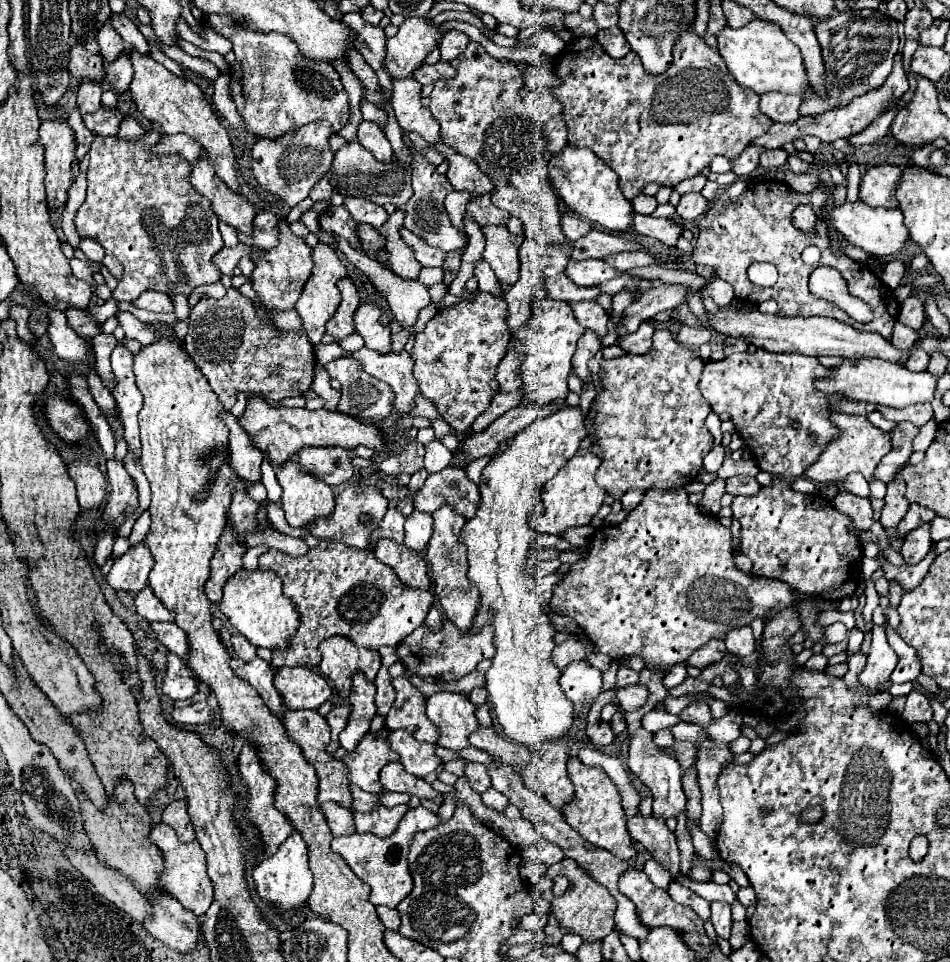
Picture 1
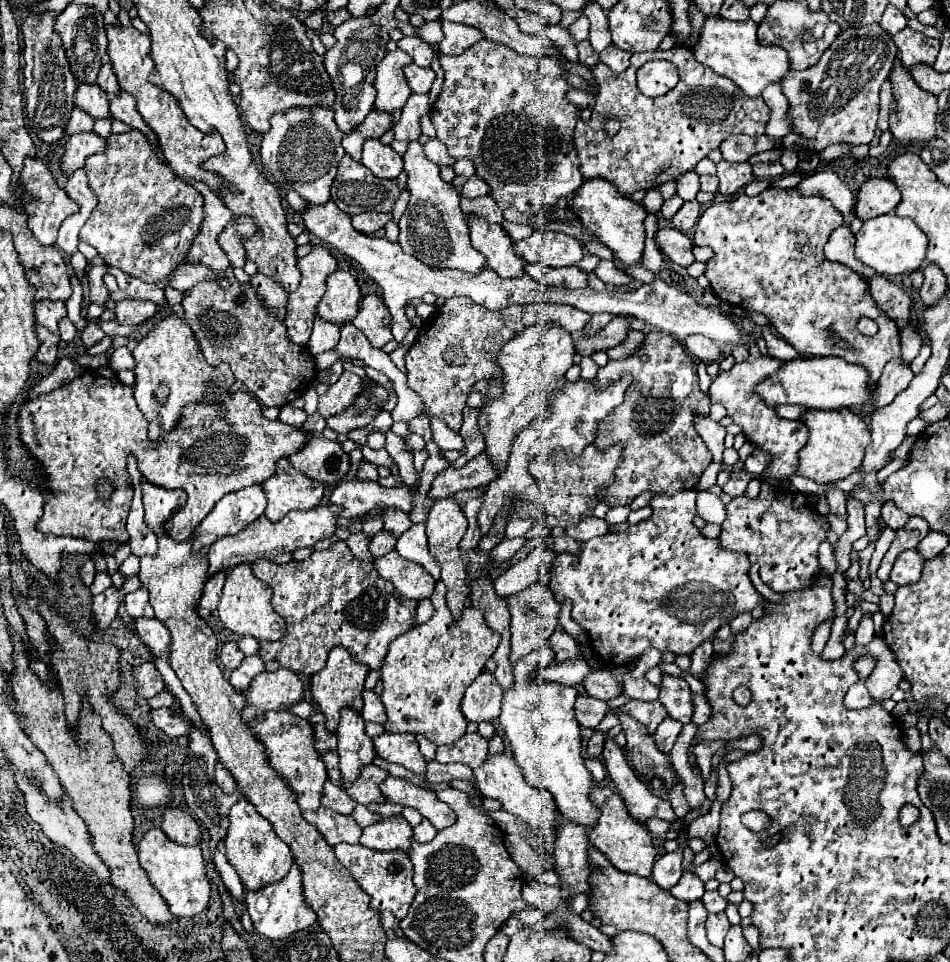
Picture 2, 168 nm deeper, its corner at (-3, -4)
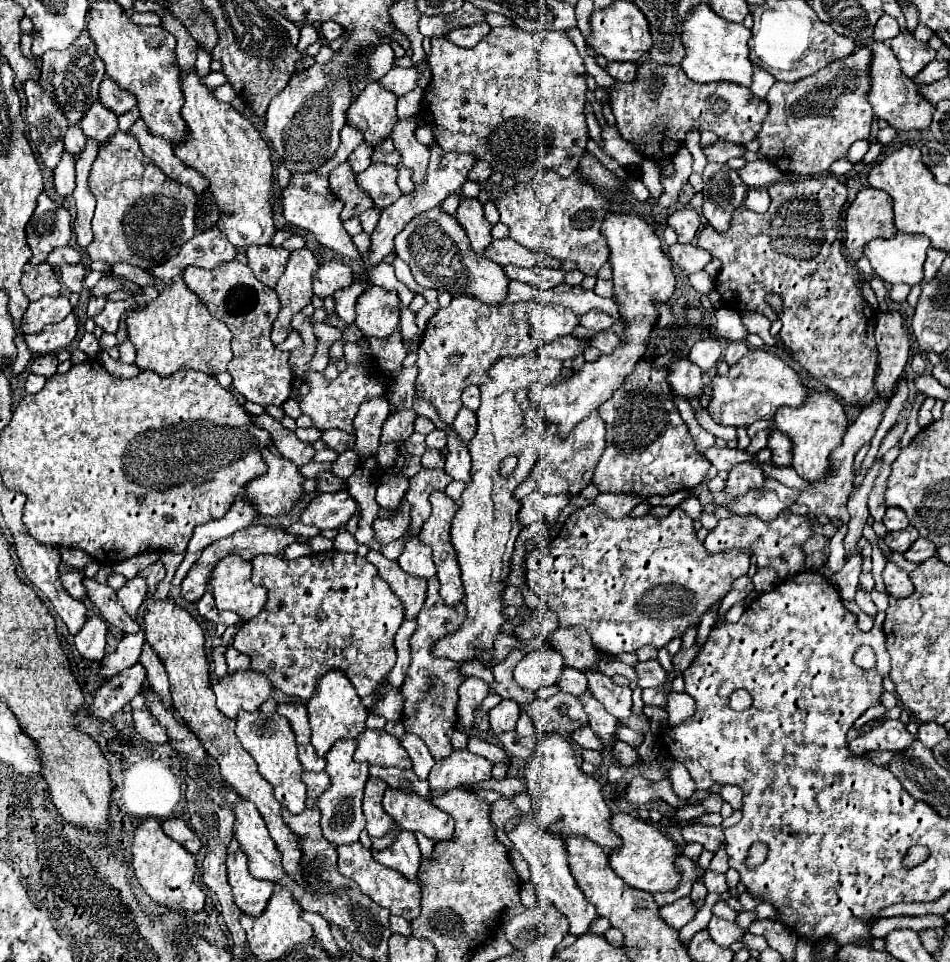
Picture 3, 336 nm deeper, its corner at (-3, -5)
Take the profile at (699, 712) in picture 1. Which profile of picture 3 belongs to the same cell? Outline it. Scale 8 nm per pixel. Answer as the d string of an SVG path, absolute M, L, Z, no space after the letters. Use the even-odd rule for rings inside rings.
M645 661L645 663L637 663L635 667L637 675L639 675L639 687L665 687L669 683L669 677L665 673L665 669L659 665L659 661Z

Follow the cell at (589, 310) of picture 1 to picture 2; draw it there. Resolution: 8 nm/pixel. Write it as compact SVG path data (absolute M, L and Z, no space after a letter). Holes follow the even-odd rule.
M463 296L445 300L445 304L423 322L415 344L405 356L407 386L423 398L427 412L431 412L435 418L441 418L451 430L459 432L471 386L477 380L491 380L493 358L507 340L529 326L547 322L555 322L567 332L575 334L585 328L587 320L591 320L587 312L567 308L567 304L525 304L503 310L487 310L479 304L471 304L471 300Z

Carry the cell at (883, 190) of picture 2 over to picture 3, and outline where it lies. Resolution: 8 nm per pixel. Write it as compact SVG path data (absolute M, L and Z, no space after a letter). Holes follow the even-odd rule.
M863 189L857 193L855 201L845 213L845 251L851 259L857 259L863 253L863 245L875 237L891 237L895 233L893 225L893 201L881 189Z

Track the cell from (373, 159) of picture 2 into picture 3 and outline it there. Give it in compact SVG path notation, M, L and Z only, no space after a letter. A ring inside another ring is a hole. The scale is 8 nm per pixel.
M371 163L365 171L357 175L359 187L371 195L375 201L375 207L389 207L395 203L401 195L397 187L397 175L399 169L395 165L383 165L383 163Z

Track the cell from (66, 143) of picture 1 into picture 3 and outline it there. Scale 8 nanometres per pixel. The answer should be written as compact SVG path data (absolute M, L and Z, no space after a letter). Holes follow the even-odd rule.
M47 193L39 195L37 209L27 223L27 243L33 249L31 263L43 263L51 249L69 245L73 239L71 213L63 207L57 207Z

